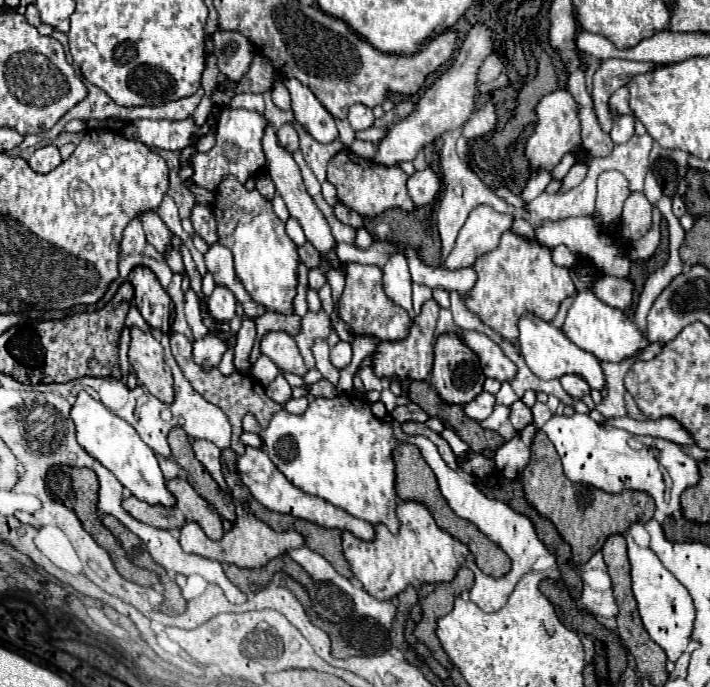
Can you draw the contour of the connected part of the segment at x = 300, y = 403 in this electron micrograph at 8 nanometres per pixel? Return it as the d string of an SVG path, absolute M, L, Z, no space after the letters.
M303 396L303 398L291 398L287 404L285 404L285 410L287 412L291 412L291 414L303 414L305 410L307 410L307 406L309 406L309 400Z

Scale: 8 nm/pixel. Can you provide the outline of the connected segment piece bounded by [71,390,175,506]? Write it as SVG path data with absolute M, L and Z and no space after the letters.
M85 390L79 392L79 396L71 408L71 418L77 426L77 442L95 460L99 460L105 468L109 468L117 476L117 480L127 490L131 490L133 496L137 496L139 500L145 500L149 504L175 506L175 496L165 488L165 478L159 468L155 452L141 440L141 436L129 422L115 416L99 400L93 400Z

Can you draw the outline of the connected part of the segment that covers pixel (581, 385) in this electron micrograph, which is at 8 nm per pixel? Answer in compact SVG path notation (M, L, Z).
M565 374L565 376L561 378L561 384L563 384L565 392L571 394L575 400L581 400L585 394L591 392L589 384L587 384L581 376L577 376L577 374Z

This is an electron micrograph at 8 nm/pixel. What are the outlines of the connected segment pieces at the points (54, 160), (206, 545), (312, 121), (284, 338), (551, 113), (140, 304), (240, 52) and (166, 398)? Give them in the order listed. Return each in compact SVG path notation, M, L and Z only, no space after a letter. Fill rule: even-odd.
M51 144L43 146L43 148L37 148L29 158L29 166L39 174L47 174L53 168L57 168L59 164L61 164L59 150L55 146L51 146Z
M237 504L235 508L236 520L233 528L229 532L225 532L225 536L221 540L211 540L205 536L203 528L197 522L187 522L181 528L181 548L185 552L191 554L199 554L211 560L219 560L219 562L227 562L227 564L235 564L239 568L263 568L269 560L285 554L291 548L301 548L305 546L305 540L299 532L295 530L287 530L287 532L275 532L271 530L265 522L261 522L259 518L255 518L253 514L249 514L241 504Z
M283 78L283 86L291 94L295 120L301 122L307 128L307 132L321 144L337 140L339 132L335 126L335 118L323 108L315 94L307 86L299 84L299 80L295 78Z
M267 332L261 338L261 354L271 358L283 372L293 372L299 376L307 372L307 366L303 362L303 356L299 354L297 342L287 332Z
M555 90L547 94L539 104L537 104L537 128L527 140L527 158L531 162L533 172L537 170L547 170L551 172L555 164L567 154L573 152L575 148L581 146L581 132L579 132L579 118L577 118L577 104L571 100L571 94L567 90Z
M133 268L129 274L129 282L135 288L135 302L141 316L153 326L163 332L171 330L175 308L169 294L159 284L157 276L149 268Z
M217 30L213 36L215 36L217 66L221 74L231 80L241 80L241 76L249 70L253 58L251 42L241 32Z
M131 328L131 348L129 362L141 386L145 386L161 402L171 404L175 400L171 368L163 360L163 348L151 332L141 332Z

